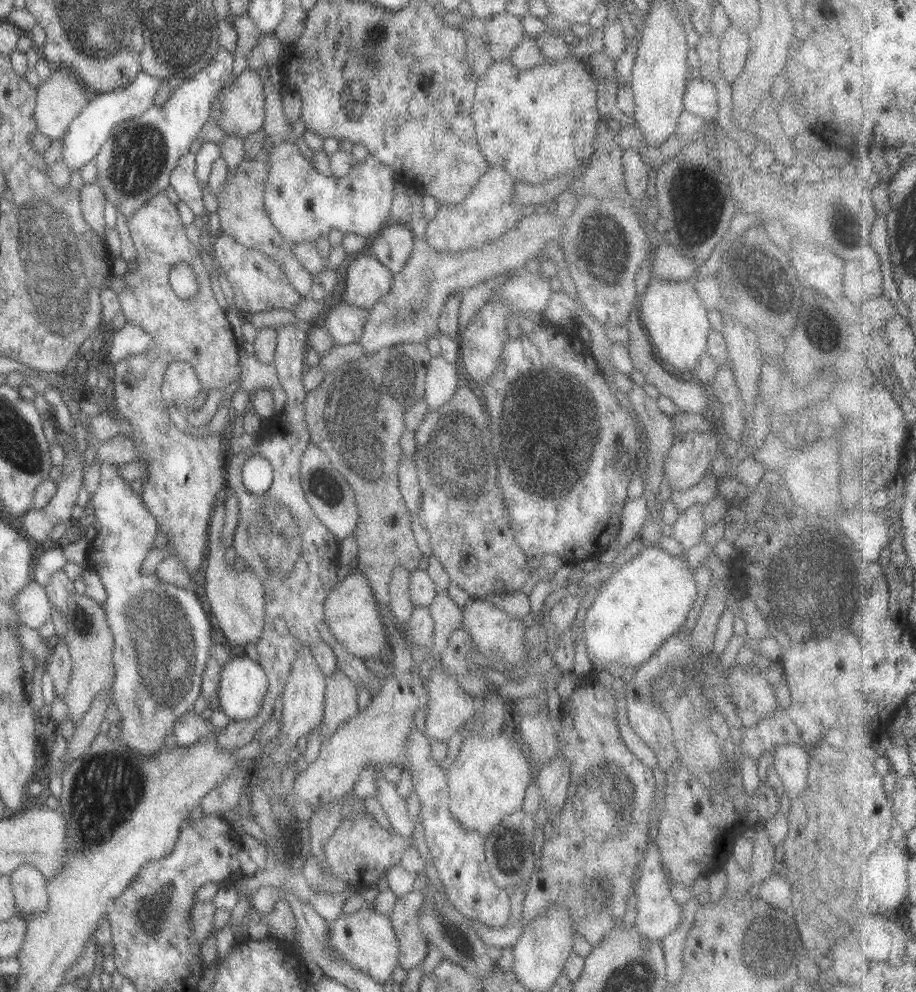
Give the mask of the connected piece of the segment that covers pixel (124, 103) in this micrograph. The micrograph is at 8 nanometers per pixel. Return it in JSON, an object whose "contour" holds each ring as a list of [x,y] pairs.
{"contour":[[[140,71],[127,86],[116,88],[111,92],[94,94],[87,104],[80,108],[67,125],[60,138],[61,154],[59,160],[67,166],[67,170],[75,172],[83,164],[87,164],[97,154],[102,142],[107,140],[111,129],[119,123],[127,122],[134,116],[139,116],[146,108],[153,106],[153,98],[157,94],[160,79],[148,76]]]}

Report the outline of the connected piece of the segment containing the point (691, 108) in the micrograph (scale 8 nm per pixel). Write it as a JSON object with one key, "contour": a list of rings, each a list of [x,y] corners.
{"contour":[[[702,78],[685,83],[682,108],[685,108],[687,112],[691,112],[699,118],[711,118],[711,116],[715,116],[715,100],[713,82]]]}

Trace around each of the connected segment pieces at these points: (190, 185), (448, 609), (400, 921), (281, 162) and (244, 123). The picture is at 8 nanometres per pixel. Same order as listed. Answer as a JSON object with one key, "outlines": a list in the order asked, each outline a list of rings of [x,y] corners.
{"outlines":[[[[187,152],[177,160],[175,168],[170,172],[169,184],[177,195],[178,202],[183,202],[195,218],[204,212],[201,202],[199,183],[194,175],[194,155]]],[[[439,591],[435,593],[434,599],[428,606],[428,613],[432,618],[433,648],[429,656],[435,657],[445,648],[449,635],[460,628],[462,609],[449,598],[446,591]]],[[[424,871],[417,872],[411,890],[396,897],[388,910],[388,919],[398,944],[397,964],[405,971],[416,968],[428,950],[428,942],[422,937],[416,914],[429,885]]],[[[281,142],[268,148],[262,206],[273,228],[290,245],[314,243],[320,236],[327,237],[332,228],[370,241],[390,222],[395,180],[394,172],[373,160],[371,155],[353,161],[342,177],[333,180],[319,174],[298,145]]],[[[249,69],[232,77],[215,93],[210,110],[211,120],[214,120],[224,134],[244,138],[260,129],[263,122],[264,102],[264,92],[259,74],[257,71]]]]}

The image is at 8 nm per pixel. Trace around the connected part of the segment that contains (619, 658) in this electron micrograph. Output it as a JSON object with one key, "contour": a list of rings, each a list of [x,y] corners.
{"contour":[[[643,546],[636,555],[624,555],[620,565],[617,565],[611,575],[600,583],[582,622],[583,646],[593,669],[603,668],[606,664],[639,666],[661,643],[664,643],[666,638],[678,631],[697,596],[693,572],[687,569],[690,555],[689,552],[684,553],[684,556],[679,558],[659,547]]]}

